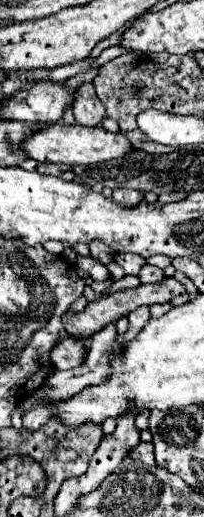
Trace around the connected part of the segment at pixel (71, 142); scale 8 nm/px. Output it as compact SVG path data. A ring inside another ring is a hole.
M52 123L42 127L36 135L26 139L22 147L30 159L42 161L42 163L66 163L66 165L92 165L102 163L110 159L122 159L122 155L128 155L134 151L132 143L122 133L110 133L104 127L82 127L80 123L64 125L64 123Z

